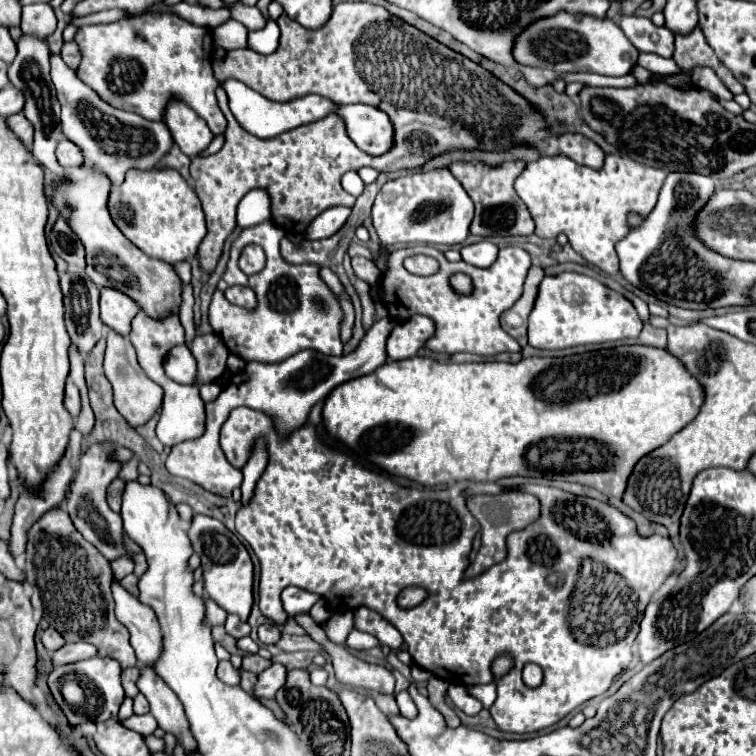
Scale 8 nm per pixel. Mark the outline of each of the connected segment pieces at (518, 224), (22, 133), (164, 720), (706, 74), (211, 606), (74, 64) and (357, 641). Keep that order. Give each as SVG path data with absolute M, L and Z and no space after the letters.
M456 161L450 163L450 173L462 183L466 193L476 205L476 215L470 225L472 235L530 235L534 233L534 221L528 209L522 205L514 191L514 179L524 171L524 161L506 161L500 167L490 167L482 161Z
M16 113L16 115L8 117L8 125L10 125L10 129L12 129L26 145L32 145L34 129L32 129L32 123L24 117L24 113Z
M142 667L138 689L150 701L150 713L158 721L158 727L166 733L172 733L184 747L186 755L196 753L198 745L190 731L180 699L176 697L176 693L172 693L172 689L168 689L168 685L164 685L164 681L160 681L160 677L156 677L152 667Z
M709 67L694 68L692 79L694 79L694 85L698 85L700 89L710 89L718 97L724 97L724 99L733 100L734 98L734 95L726 87L722 91L722 81L720 81L715 71Z
M206 599L206 623L210 625L210 627L214 627L214 625L224 625L224 621L226 621L226 611L224 609L220 609L216 603L212 603L210 599Z
M64 41L60 57L64 59L64 63L68 67L78 69L78 65L80 65L80 47L76 47L76 41Z
M352 629L350 635L348 635L346 645L348 645L350 649L372 649L372 647L378 645L378 641L376 641L376 637L372 637L370 633L364 633L364 631L360 631L360 629Z

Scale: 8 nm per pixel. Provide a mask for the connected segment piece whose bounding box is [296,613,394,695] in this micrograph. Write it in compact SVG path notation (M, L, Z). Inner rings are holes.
M300 613L296 617L296 623L300 627L304 627L304 631L316 643L320 643L322 649L330 655L336 677L340 683L346 683L346 685L352 685L358 689L380 691L380 693L388 693L388 695L394 693L394 683L390 683L390 681L394 681L394 675L390 669L386 669L384 665L366 663L366 661L354 657L352 653L348 653L348 649L344 645L332 643L326 637L326 633L322 631L322 627L316 621L312 621L312 617L306 613Z

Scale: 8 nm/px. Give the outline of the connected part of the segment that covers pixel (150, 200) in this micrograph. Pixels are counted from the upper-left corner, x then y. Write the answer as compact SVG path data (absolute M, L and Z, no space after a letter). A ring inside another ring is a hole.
M132 169L124 183L110 191L108 209L116 227L124 233L126 239L130 239L130 243L134 243L148 257L172 265L196 255L198 245L206 235L206 221L200 199L186 183L186 179L174 169Z

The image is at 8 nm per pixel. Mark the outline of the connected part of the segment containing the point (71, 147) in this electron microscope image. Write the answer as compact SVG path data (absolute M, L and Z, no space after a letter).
M64 139L64 141L58 145L56 157L58 157L58 163L60 163L62 167L80 167L80 165L84 163L80 149L78 149L74 143L70 143L68 139Z

